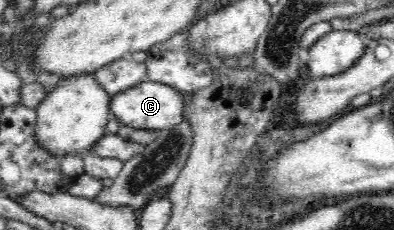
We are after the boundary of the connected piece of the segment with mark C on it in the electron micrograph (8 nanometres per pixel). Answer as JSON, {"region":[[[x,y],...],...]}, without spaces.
{"region":[[[140,81],[124,92],[112,96],[110,110],[114,112],[117,120],[124,125],[137,129],[172,128],[180,124],[187,114],[187,97],[171,86],[152,81]]]}

